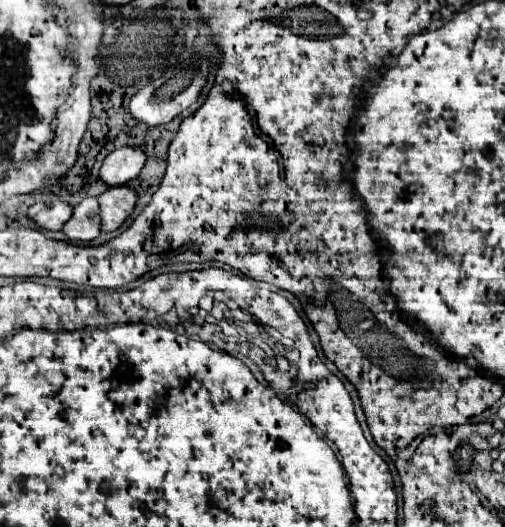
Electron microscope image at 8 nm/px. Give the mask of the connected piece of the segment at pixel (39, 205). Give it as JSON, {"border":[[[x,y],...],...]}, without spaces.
{"border":[[[36,202],[28,208],[28,218],[46,230],[60,230],[70,220],[72,206],[66,202]]]}

